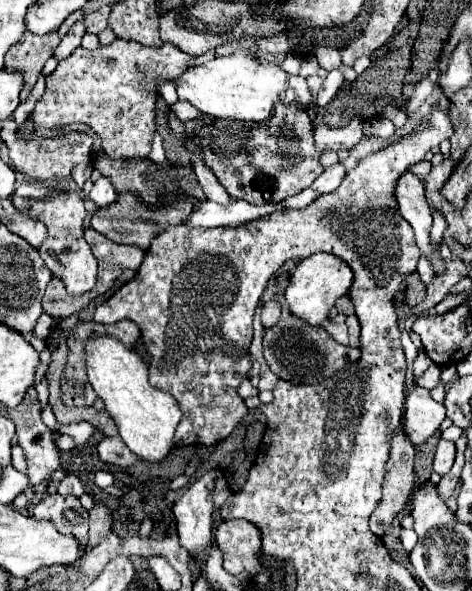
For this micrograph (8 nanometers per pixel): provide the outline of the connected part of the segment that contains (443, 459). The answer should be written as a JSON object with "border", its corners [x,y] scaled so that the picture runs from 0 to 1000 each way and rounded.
{"border":[[[932,741],[928,755],[924,755],[919,799],[928,799],[932,805],[941,805],[945,799],[953,799],[958,785],[962,785],[962,772],[966,772],[966,755],[962,755],[962,748]]]}

